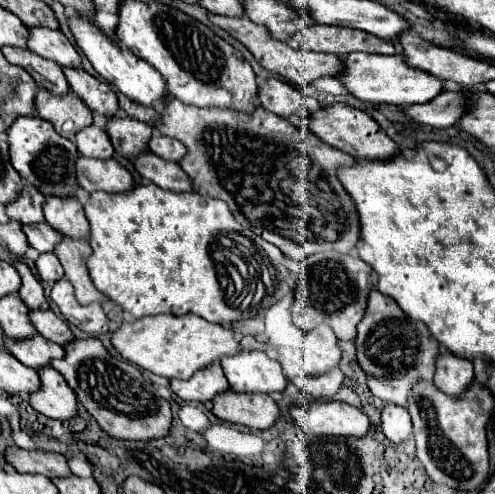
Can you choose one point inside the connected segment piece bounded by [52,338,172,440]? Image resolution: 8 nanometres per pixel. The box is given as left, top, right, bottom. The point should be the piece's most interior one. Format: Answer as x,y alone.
111,390

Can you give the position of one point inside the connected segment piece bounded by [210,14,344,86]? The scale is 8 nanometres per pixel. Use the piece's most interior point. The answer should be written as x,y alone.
303,66

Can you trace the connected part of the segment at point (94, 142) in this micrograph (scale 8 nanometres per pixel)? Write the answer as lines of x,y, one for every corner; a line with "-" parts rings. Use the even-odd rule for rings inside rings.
94,124
76,132
76,146
82,156
90,156
90,158
108,160
114,154
114,148
112,148
108,134

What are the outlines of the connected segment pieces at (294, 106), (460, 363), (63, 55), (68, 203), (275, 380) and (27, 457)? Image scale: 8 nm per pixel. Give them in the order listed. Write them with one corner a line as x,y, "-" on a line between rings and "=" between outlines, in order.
268,78
258,86
258,104
278,116
306,116
302,94
280,78
=
450,350
440,352
436,360
436,374
434,374
434,386
446,394
462,394
466,386
470,386
474,378
472,362
468,358
462,358
=
28,26
28,50
40,54
42,58
50,58
60,66
70,66
70,68
82,68
80,64
80,54
76,48
68,42
68,38
60,30
52,28
36,28
=
48,196
44,202
44,216
46,222
72,238
88,238
88,222
84,216
84,208
76,196
68,198
58,198
58,196
=
240,350
234,356
226,356
226,358
222,358
222,368
224,368
224,374
228,378
230,390
234,390
234,392
270,394
270,392
282,392
288,384
286,376
282,374
282,366
276,360
268,358
260,350
=
10,446
4,452
8,464
12,464
18,472
42,474
46,478
70,476
66,458
56,452
42,452
42,450
22,450
18,446

